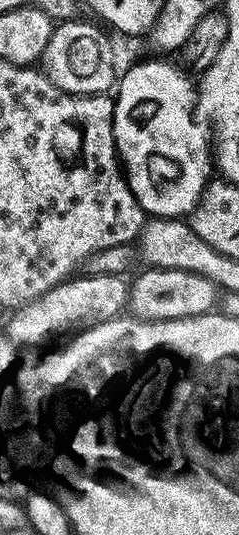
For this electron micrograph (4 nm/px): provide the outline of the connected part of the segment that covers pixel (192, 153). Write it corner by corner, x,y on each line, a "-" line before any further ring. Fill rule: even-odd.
157,57
161,59
145,59
142,63
137,63
125,76
123,74
120,76
119,82
115,87
115,98
111,103
111,110
113,112
113,143
117,146
116,158
125,166
125,171
123,171
123,178
128,181
131,193
139,201
139,205
145,210
146,216
149,217
160,217
163,219
180,219
182,217
188,216
190,211
195,209
197,202
201,200
201,194
205,191
205,186
211,182
211,176
215,171
215,155
211,150
211,131
204,122
197,123
197,119
193,116
193,107
198,106
199,95
195,90
195,83
189,80
189,75
185,71
180,71
173,63
168,63
168,58

